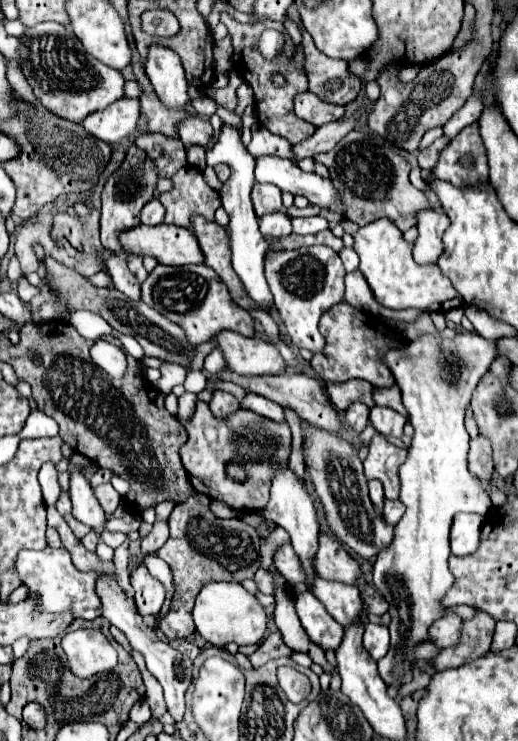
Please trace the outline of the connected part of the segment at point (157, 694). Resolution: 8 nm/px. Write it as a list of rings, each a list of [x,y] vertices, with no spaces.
[[[132,654],[132,658],[138,664],[138,670],[142,674],[142,680],[144,680],[144,686],[146,686],[146,702],[150,704],[152,718],[156,720],[158,716],[162,716],[166,712],[164,696],[162,696],[162,686],[160,686],[160,682],[156,682],[156,678],[152,678],[152,674],[148,674],[148,668],[144,664],[142,654]]]

